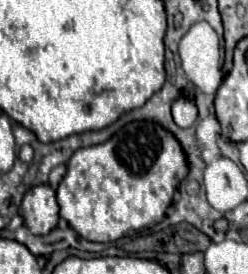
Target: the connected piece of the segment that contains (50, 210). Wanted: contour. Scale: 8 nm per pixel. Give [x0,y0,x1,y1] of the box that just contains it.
[19,184,59,234]

